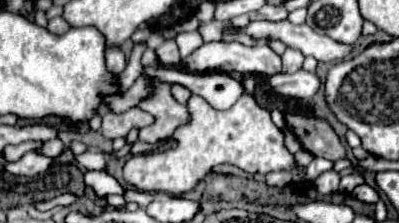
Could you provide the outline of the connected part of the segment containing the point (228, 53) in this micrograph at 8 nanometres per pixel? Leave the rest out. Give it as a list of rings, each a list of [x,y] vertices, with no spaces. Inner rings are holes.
[[[236,41],[232,43],[204,43],[192,55],[184,59],[186,69],[194,73],[256,73],[274,75],[282,71],[280,55],[276,55],[268,45],[258,43],[254,47],[244,47]]]

